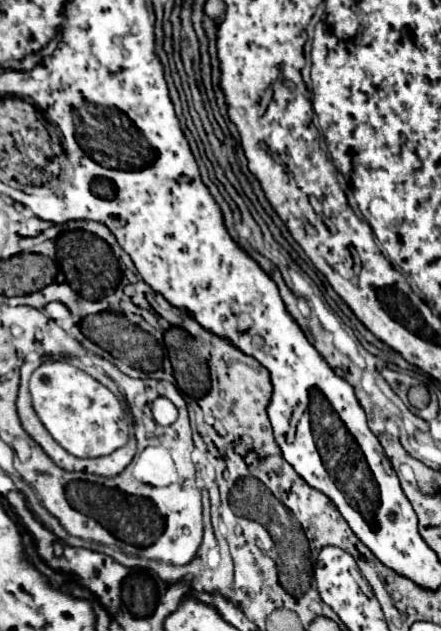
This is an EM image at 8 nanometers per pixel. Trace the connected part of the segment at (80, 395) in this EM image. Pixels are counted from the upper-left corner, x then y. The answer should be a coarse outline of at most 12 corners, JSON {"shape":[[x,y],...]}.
{"shape":[[67,361],[31,375],[39,421],[67,453],[127,445],[119,399]]}

